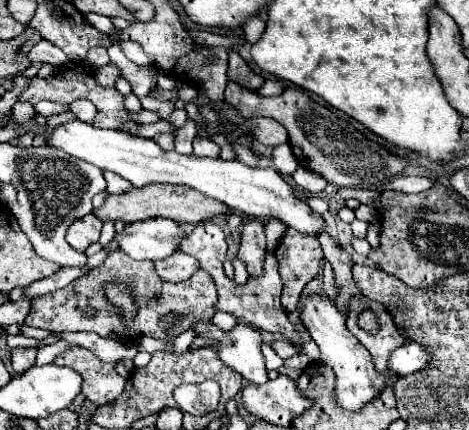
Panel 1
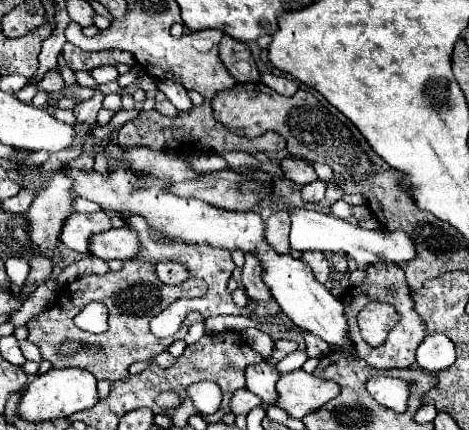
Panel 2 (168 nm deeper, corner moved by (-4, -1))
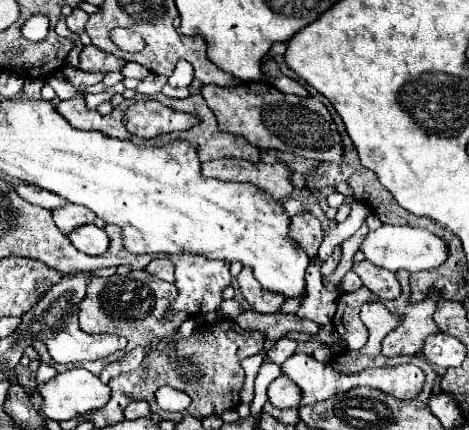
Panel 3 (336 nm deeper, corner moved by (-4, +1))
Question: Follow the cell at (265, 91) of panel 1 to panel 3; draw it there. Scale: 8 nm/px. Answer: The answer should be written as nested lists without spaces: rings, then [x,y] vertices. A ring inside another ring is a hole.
[[[276,77],[276,79],[272,79],[272,85],[276,87],[276,89],[280,89],[280,91],[284,91],[284,93],[296,93],[296,95],[300,95],[300,97],[304,97],[304,95],[308,95],[308,91],[302,87],[302,85],[298,85],[296,81],[292,81],[292,79],[288,79],[288,77]]]

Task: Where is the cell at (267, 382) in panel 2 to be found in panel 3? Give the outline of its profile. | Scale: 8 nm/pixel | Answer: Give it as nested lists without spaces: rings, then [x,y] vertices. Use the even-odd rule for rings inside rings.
[[[280,375],[268,387],[268,401],[276,407],[298,407],[300,403],[300,389],[288,381],[288,377]]]

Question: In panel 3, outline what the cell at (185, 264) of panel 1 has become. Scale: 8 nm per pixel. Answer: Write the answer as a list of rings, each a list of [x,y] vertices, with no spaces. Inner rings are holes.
[[[152,259],[146,267],[146,271],[162,281],[174,283],[174,263],[170,259]]]

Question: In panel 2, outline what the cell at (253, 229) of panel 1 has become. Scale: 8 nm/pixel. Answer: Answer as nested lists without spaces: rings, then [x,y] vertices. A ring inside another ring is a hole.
[[[252,253],[246,255],[246,263],[242,269],[242,285],[246,295],[254,301],[268,301],[272,297],[268,287],[260,279],[260,261]]]

